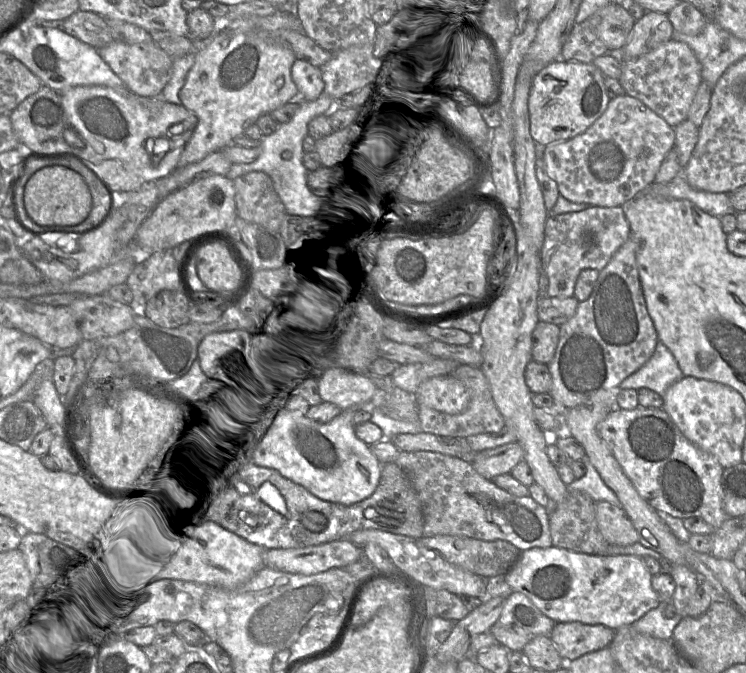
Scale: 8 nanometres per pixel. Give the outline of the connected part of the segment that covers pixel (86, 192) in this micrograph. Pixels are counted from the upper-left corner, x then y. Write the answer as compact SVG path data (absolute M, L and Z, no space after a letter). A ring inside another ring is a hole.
M47 166L35 172L24 189L24 207L33 224L51 227L50 233L84 233L87 225L80 225L88 216L92 206L89 185L71 167Z

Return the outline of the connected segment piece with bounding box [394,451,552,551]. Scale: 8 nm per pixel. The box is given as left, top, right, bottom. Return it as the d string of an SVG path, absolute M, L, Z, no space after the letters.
M431 451L401 452L394 461L409 477L421 503L424 537L450 535L505 540L520 551L552 546L548 509L530 495L517 497L481 476L469 460Z

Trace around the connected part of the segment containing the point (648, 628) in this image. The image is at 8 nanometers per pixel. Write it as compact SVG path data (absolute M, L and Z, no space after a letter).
M659 602L658 606L648 611L643 617L631 624L634 630L655 638L672 640L673 632L682 616L675 614L672 618L664 616L664 608L670 602Z

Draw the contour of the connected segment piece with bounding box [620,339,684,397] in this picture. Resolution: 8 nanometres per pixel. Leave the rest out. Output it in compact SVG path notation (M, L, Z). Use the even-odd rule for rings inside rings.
M658 339L650 359L637 371L625 378L620 389L648 388L662 397L667 389L684 377L677 360L671 351Z

